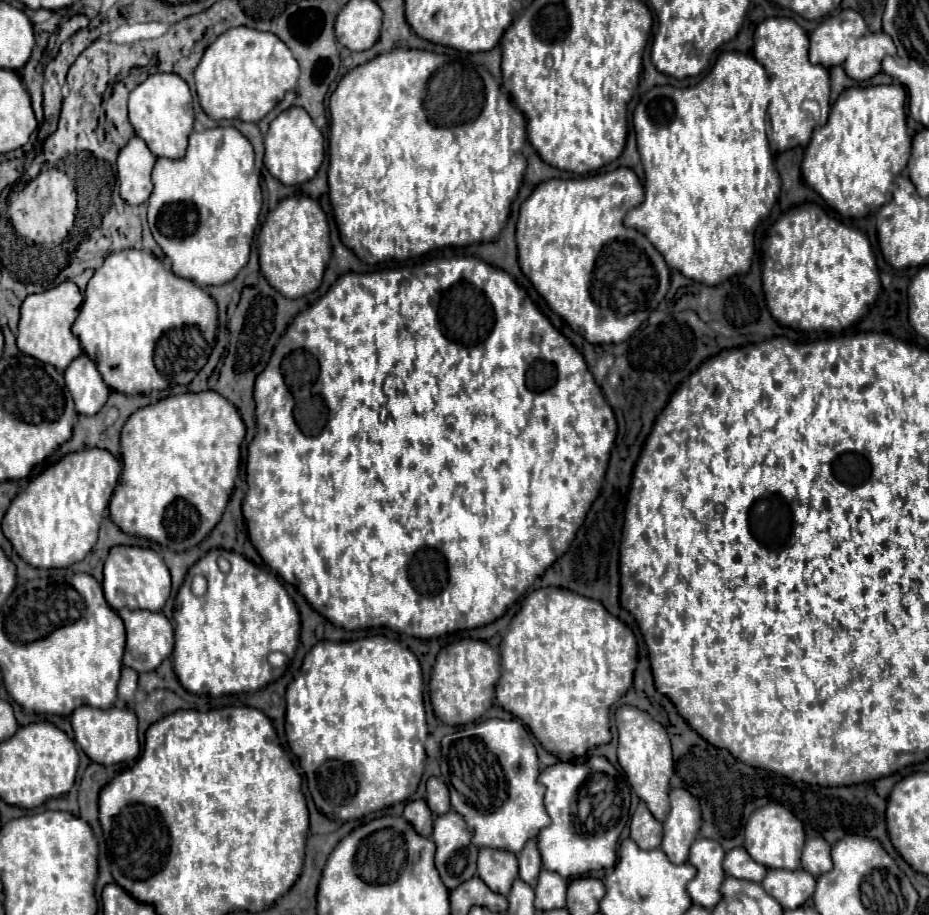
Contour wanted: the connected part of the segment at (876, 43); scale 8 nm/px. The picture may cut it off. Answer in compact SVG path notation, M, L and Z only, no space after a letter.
M867 30L847 52L847 60L843 64L845 74L853 80L869 80L881 70L881 60L885 56L895 56L895 44L885 36L885 32Z

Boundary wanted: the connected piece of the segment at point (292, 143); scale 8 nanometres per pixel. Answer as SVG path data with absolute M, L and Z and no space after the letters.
M289 108L281 112L269 126L265 136L265 166L285 186L305 184L315 178L325 158L325 138L303 108Z

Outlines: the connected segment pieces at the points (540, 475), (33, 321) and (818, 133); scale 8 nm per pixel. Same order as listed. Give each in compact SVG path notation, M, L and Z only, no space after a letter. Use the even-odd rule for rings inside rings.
M459 256L459 258L435 258L429 260L425 264L413 266L413 268L401 268L401 270L381 270L381 272L367 272L367 274L357 274L357 272L347 272L343 276L337 278L337 282L327 290L327 294L317 300L313 306L309 306L307 310L299 312L295 316L295 320L289 324L285 336L281 336L277 348L273 350L273 356L269 360L269 364L265 366L265 370L261 372L261 376L257 376L255 380L255 410L257 410L257 434L253 438L253 442L247 448L247 496L243 502L243 518L247 520L247 532L249 538L253 542L253 546L257 548L259 556L263 558L263 562L273 568L285 582L293 584L305 598L307 602L311 602L311 606L323 616L327 618L333 626L345 628L345 630L363 630L363 628L391 628L395 632L403 632L407 636L413 638L421 638L421 640L431 640L431 638L441 638L447 634L453 634L455 630L473 630L473 628L481 628L485 624L495 622L497 618L501 618L505 614L505 610L517 602L527 588L559 558L569 550L569 544L575 538L575 532L579 530L579 526L585 522L587 510L591 508L593 500L599 494L605 470L607 470L607 462L609 462L609 450L613 446L615 440L615 416L609 410L609 406L603 400L603 392L601 388L595 384L583 356L579 352L575 352L575 348L551 326L551 322L537 310L537 306L531 302L531 298L527 296L527 292L523 288L517 286L517 282L513 282L513 278L499 268L493 268L489 264L485 264L479 258L473 256ZM391 374L399 374L403 378L399 378L399 382L395 382L393 386L389 384L385 390L385 382L389 380Z
M63 282L53 290L27 296L21 304L17 348L27 356L55 366L57 370L65 370L71 364L71 360L75 360L83 352L79 340L71 334L71 324L77 316L77 308L81 306L81 302L83 294L73 282Z
M903 86L847 88L831 106L827 124L813 132L801 172L829 208L845 218L863 218L891 200L893 182L907 166L909 154Z

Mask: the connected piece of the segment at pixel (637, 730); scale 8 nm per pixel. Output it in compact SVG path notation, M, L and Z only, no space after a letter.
M621 706L615 712L615 722L619 730L619 764L625 772L626 780L635 794L647 804L649 812L663 822L669 812L669 780L675 773L675 762L671 756L671 744L665 728L657 724L647 712L633 706Z

